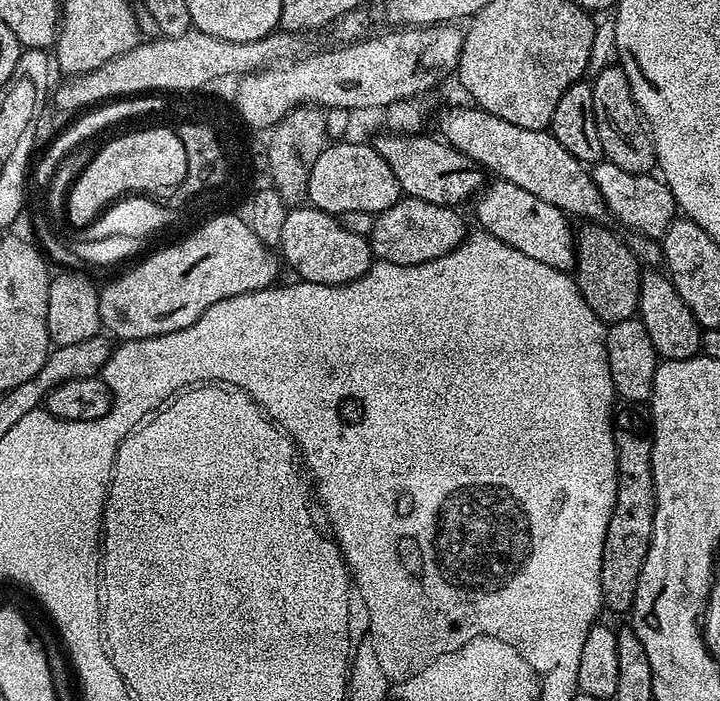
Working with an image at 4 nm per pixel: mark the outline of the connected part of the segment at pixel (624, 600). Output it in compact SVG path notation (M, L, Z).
M629 400L617 403L612 409L612 437L616 447L618 490L610 526L606 526L606 542L602 546L603 607L612 612L631 613L634 594L638 590L638 574L650 550L656 509L656 483L652 477L652 429L644 404Z

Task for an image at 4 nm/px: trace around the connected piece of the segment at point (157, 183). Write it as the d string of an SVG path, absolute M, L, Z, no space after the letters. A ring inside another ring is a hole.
M152 127L137 131L129 136L120 136L117 140L110 141L101 152L97 151L80 176L73 181L68 191L66 220L76 230L85 228L110 204L129 194L158 194L156 192L164 192L167 188L176 190L183 185L186 178L186 150L182 150L182 142L173 129Z

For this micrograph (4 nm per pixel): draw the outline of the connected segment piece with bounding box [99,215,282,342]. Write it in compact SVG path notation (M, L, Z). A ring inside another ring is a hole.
M216 216L196 228L181 244L160 248L153 256L145 258L141 264L133 266L129 272L121 274L117 280L109 282L100 293L100 323L117 341L137 340L170 334L182 330L195 322L214 302L234 298L243 292L257 292L271 288L277 283L282 269L282 260L254 234L249 221L240 216Z

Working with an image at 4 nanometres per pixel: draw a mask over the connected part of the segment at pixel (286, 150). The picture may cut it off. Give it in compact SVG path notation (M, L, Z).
M315 106L296 108L288 112L267 133L268 172L272 175L270 184L280 192L288 206L299 205L307 197L310 170L314 170L318 154L322 154L322 150L330 143L324 114L325 109Z

